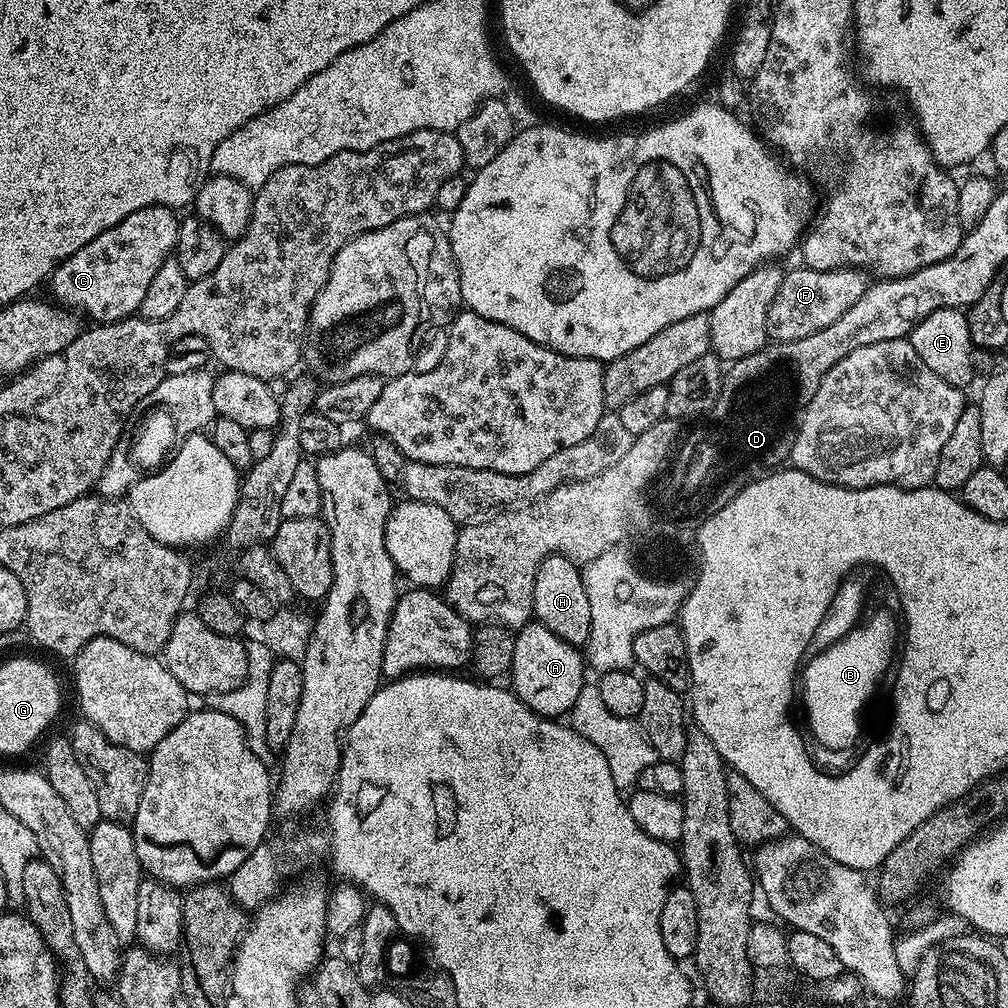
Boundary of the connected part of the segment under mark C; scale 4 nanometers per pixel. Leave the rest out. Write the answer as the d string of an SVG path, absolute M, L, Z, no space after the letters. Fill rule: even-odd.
M155 204L134 210L118 226L102 230L82 250L60 261L50 277L51 299L68 310L84 308L83 315L88 315L92 322L109 324L112 320L127 320L139 313L150 278L154 278L158 266L175 253L179 229L180 220L173 209Z

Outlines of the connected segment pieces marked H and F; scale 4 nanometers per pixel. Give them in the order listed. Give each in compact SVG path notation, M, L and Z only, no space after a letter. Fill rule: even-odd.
M547 556L536 571L532 591L532 611L535 619L546 630L554 630L568 644L587 645L590 638L590 598L586 598L586 586L581 569L573 560L564 556Z
M803 266L789 267L766 314L769 337L773 341L787 342L818 334L818 330L830 326L830 322L838 322L838 318L842 318L842 314L846 314L846 310L850 310L850 306L854 306L858 298L862 298L869 283L869 273L858 268L837 268L823 272Z

